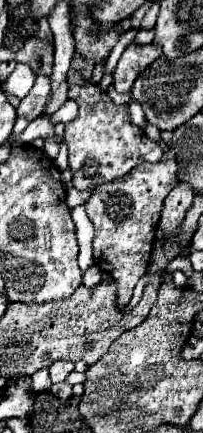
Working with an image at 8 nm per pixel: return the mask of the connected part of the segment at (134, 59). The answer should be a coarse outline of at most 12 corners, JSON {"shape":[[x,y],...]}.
{"shape":[[130,43],[116,69],[114,87],[130,93],[138,75],[162,55],[154,45]]}

